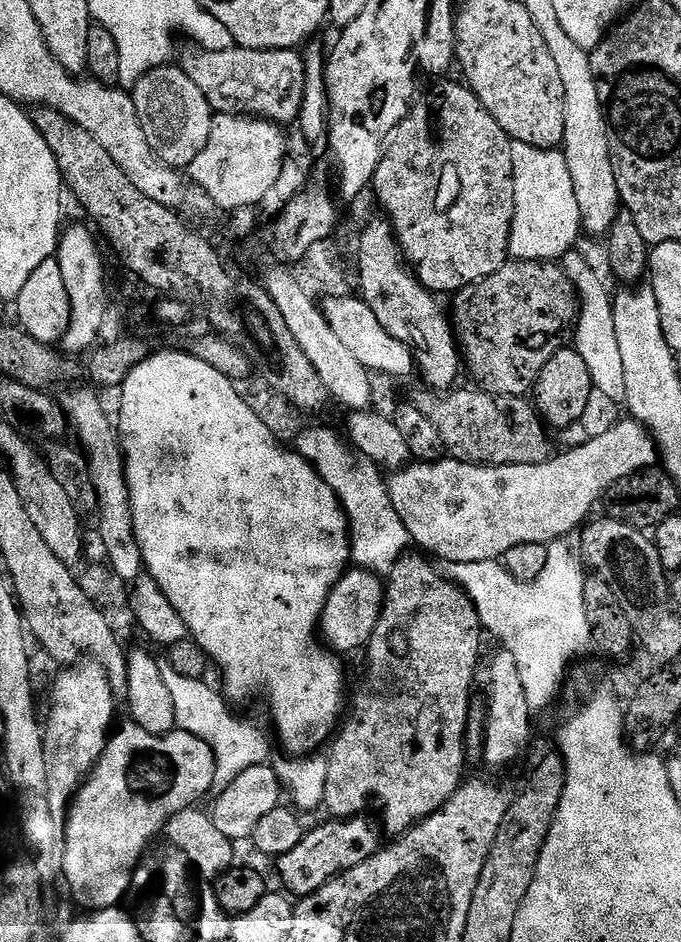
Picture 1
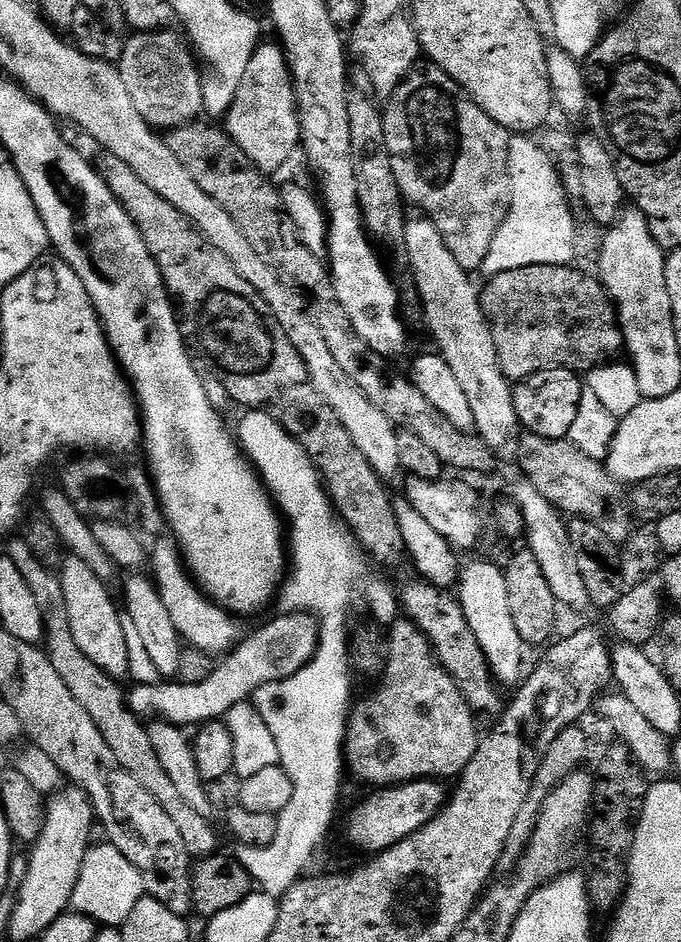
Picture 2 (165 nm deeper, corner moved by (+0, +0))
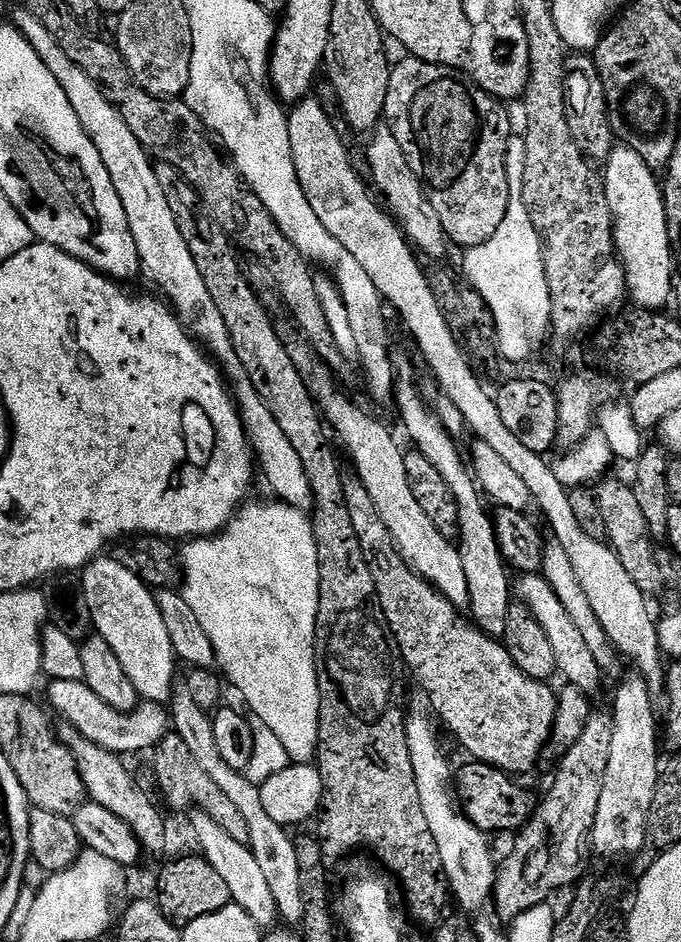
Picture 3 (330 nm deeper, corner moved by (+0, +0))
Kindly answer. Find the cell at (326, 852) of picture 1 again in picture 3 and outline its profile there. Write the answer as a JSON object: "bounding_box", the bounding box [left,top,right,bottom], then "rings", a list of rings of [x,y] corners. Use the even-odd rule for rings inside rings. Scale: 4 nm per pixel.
{"bounding_box":[454,762,538,834],"rings":[[[467,762],[454,776],[454,791],[462,805],[464,815],[478,826],[485,834],[492,832],[519,833],[520,829],[527,824],[532,813],[536,811],[538,804],[532,796],[520,784],[515,784],[513,777],[501,768],[495,768],[489,764],[479,762]]]}

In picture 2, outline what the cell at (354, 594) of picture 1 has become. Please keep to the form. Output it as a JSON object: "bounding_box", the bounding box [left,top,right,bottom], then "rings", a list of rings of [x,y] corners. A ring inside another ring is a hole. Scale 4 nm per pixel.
{"bounding_box":[127,612,320,728],"rings":[[[292,612],[280,614],[280,617],[274,619],[272,622],[264,625],[262,628],[258,629],[256,632],[252,633],[248,638],[241,639],[236,647],[230,652],[223,660],[225,660],[221,665],[220,663],[213,669],[209,678],[206,681],[200,683],[186,684],[183,682],[161,682],[159,684],[136,684],[133,687],[133,692],[129,691],[127,693],[128,698],[128,708],[135,716],[141,718],[159,718],[161,720],[167,720],[169,724],[175,724],[177,727],[191,728],[190,726],[196,724],[195,726],[202,726],[212,720],[219,720],[227,717],[230,709],[233,709],[237,704],[247,703],[262,686],[268,684],[273,684],[276,681],[284,681],[286,678],[293,677],[294,674],[300,672],[304,669],[306,665],[311,662],[314,654],[317,652],[317,646],[320,644],[320,628],[314,616],[311,613],[306,612]]]}

